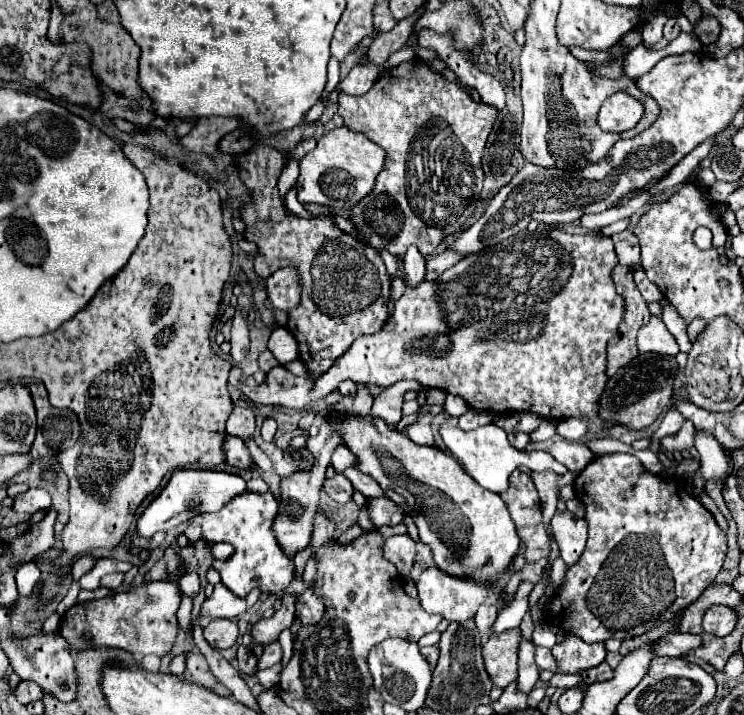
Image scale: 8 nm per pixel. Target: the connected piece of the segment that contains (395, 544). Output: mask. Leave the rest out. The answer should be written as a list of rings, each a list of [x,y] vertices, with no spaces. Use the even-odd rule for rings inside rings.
[[[393,535],[383,541],[383,557],[393,563],[401,575],[409,575],[415,557],[415,543],[409,535]]]

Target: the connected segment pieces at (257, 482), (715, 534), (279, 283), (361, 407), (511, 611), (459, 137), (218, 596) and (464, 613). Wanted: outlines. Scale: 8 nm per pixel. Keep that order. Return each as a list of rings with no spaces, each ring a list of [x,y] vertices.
[[[253,467],[253,469],[249,469],[249,471],[251,471],[251,475],[253,475],[253,479],[247,482],[247,490],[255,493],[267,492],[268,486],[265,483],[265,481],[263,481],[263,479],[259,477],[259,469],[257,469],[257,467]]]
[[[613,453],[593,459],[575,477],[573,489],[587,511],[589,541],[581,559],[567,569],[557,595],[549,599],[543,611],[543,623],[577,635],[585,643],[633,639],[671,621],[679,611],[691,605],[721,571],[727,553],[725,533],[713,515],[691,497],[691,487],[681,477],[661,479],[649,473],[633,455]]]
[[[279,269],[267,279],[267,295],[269,303],[275,309],[281,311],[291,311],[297,307],[301,293],[299,293],[299,283],[297,283],[297,273],[293,269]]]
[[[357,383],[357,391],[345,395],[345,397],[335,405],[335,411],[353,413],[353,415],[369,415],[371,403],[373,403],[373,397],[369,395],[367,387],[361,385],[361,383]]]
[[[529,581],[521,583],[519,589],[517,589],[517,593],[515,593],[515,597],[513,597],[509,603],[505,603],[505,607],[499,609],[497,619],[495,619],[495,623],[491,625],[491,633],[493,633],[493,635],[499,635],[499,633],[503,633],[503,631],[509,631],[509,629],[519,627],[523,615],[525,615],[527,609],[529,609],[527,599],[529,599],[531,589],[533,589],[533,585],[531,585]]]
[[[413,59],[413,61],[405,61],[401,63],[399,67],[393,67],[389,71],[391,77],[379,77],[375,81],[375,85],[365,93],[365,95],[359,95],[359,97],[353,97],[353,95],[345,95],[345,93],[339,93],[339,115],[343,117],[345,125],[353,131],[361,131],[367,139],[371,139],[373,143],[381,145],[385,149],[385,167],[383,171],[379,173],[377,177],[377,183],[375,183],[375,189],[369,193],[369,199],[361,201],[355,209],[353,209],[353,223],[357,225],[357,229],[365,235],[365,239],[369,241],[371,247],[375,249],[387,249],[389,253],[393,255],[405,255],[407,247],[409,245],[417,245],[421,255],[431,255],[437,245],[447,237],[447,235],[453,235],[457,231],[463,229],[463,225],[467,223],[467,219],[471,217],[473,209],[475,209],[475,201],[479,199],[479,193],[481,193],[481,187],[483,187],[483,169],[481,169],[481,157],[483,157],[483,149],[485,149],[485,141],[487,141],[487,135],[491,133],[491,127],[497,119],[497,111],[489,105],[483,105],[483,103],[475,103],[469,95],[467,89],[461,89],[449,81],[445,81],[439,73],[431,73],[429,67],[425,65],[425,61],[421,59]]]
[[[217,583],[213,589],[213,595],[203,601],[199,617],[209,619],[235,619],[241,613],[247,611],[245,599],[233,595],[223,583]]]
[[[429,565],[415,581],[415,587],[419,591],[419,601],[421,601],[421,607],[427,611],[427,613],[437,613],[441,615],[443,619],[447,619],[449,623],[451,621],[467,621],[467,619],[473,619],[479,605],[483,605],[497,589],[499,589],[499,583],[501,581],[501,575],[493,575],[489,577],[487,581],[475,581],[471,577],[455,577],[455,575],[449,575],[445,571],[441,571],[437,565]]]

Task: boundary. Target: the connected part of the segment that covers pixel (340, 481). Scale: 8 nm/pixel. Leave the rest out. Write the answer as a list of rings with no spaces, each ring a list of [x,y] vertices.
[[[337,473],[333,479],[325,479],[323,489],[325,489],[325,493],[327,493],[331,499],[335,499],[339,505],[349,503],[351,497],[353,497],[353,487],[351,487],[351,483],[349,483],[341,473]]]

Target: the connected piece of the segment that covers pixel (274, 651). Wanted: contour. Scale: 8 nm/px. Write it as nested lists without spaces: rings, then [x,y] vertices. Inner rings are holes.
[[[271,643],[269,647],[263,649],[263,655],[259,659],[259,669],[267,669],[267,667],[273,667],[277,663],[281,663],[283,659],[283,651],[281,651],[281,645],[279,643]]]

